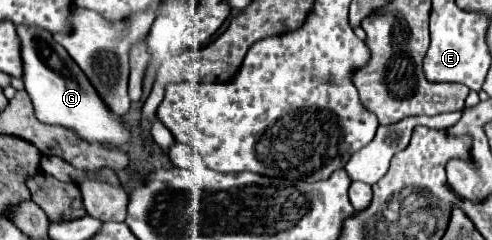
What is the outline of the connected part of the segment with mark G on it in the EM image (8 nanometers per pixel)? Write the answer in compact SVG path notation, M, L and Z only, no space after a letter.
M24 24L16 26L16 32L20 40L22 80L26 84L26 92L32 98L38 120L42 120L44 124L72 128L80 138L88 142L100 142L118 148L130 140L130 130L122 126L122 118L114 116L106 108L106 104L98 98L96 90L90 86L78 64L58 42L54 42L50 32Z

